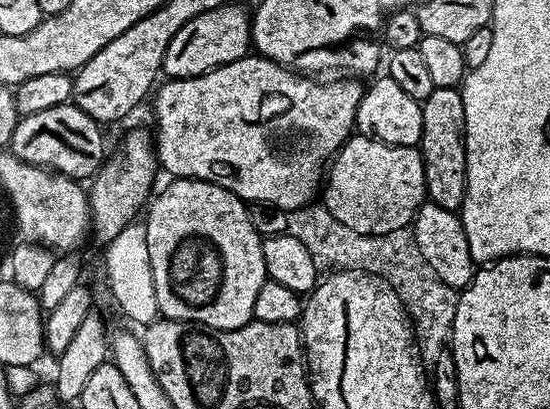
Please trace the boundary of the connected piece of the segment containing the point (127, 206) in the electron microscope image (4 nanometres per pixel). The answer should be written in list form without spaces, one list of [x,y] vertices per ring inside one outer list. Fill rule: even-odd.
[[[134,129],[122,141],[122,158],[119,161],[107,160],[105,164],[99,168],[94,174],[88,185],[88,200],[90,202],[90,224],[92,233],[102,240],[102,243],[109,243],[112,239],[116,239],[116,235],[120,235],[120,231],[124,231],[124,227],[128,227],[137,217],[138,212],[141,214],[147,208],[148,202],[151,200],[152,192],[150,188],[154,185],[154,176],[160,173],[158,163],[158,154],[154,144],[153,136],[142,129]]]

